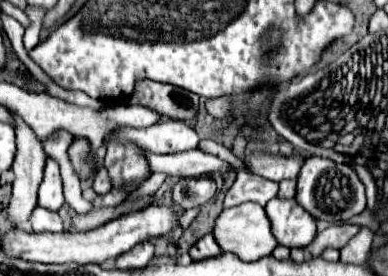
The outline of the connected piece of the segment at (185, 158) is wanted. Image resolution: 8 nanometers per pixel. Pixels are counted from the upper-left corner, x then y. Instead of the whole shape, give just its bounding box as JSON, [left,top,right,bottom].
[145,149,233,177]

